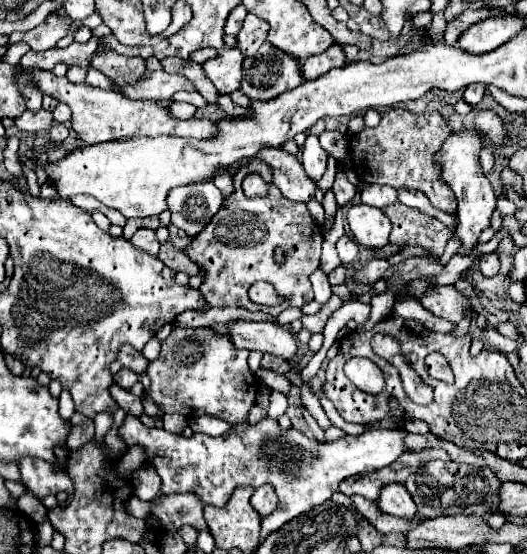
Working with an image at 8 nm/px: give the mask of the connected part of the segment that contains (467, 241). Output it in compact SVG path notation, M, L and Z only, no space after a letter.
M463 130L463 132L451 134L451 138L447 138L447 142L443 144L443 148L437 156L437 160L443 166L443 180L451 186L451 190L455 192L457 202L459 202L457 236L463 240L463 250L459 254L467 254L467 250L471 250L477 244L481 230L491 226L491 216L493 216L495 202L497 202L493 188L479 166L479 150L481 150L479 136L471 130Z

